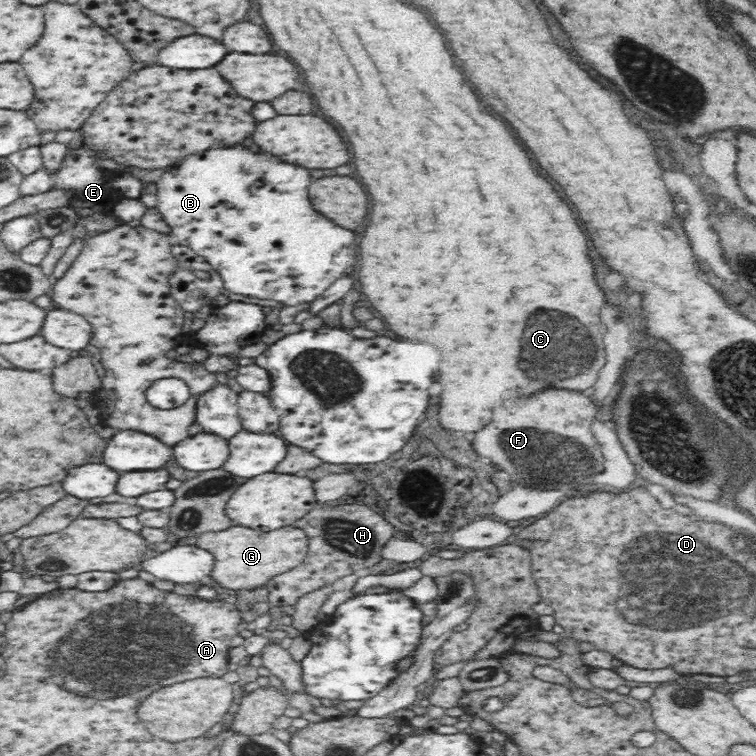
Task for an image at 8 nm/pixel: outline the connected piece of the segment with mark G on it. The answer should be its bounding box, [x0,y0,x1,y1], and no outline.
[196,526,309,591]

